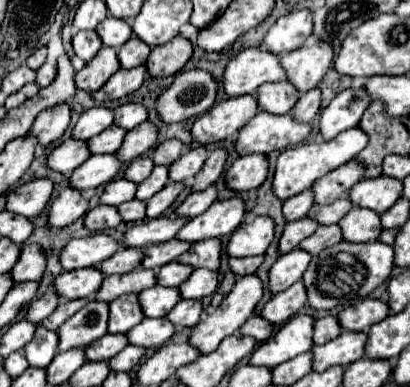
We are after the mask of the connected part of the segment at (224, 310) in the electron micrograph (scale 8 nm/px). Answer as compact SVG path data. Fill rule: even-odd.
M250 274L246 278L238 278L232 292L222 300L222 304L216 308L214 314L210 314L204 322L198 322L190 334L190 344L194 344L202 354L208 354L208 352L214 352L218 348L218 344L226 338L226 336L232 336L240 330L240 326L254 314L256 310L256 304L262 300L264 296L264 284L262 280L256 276L256 274Z

